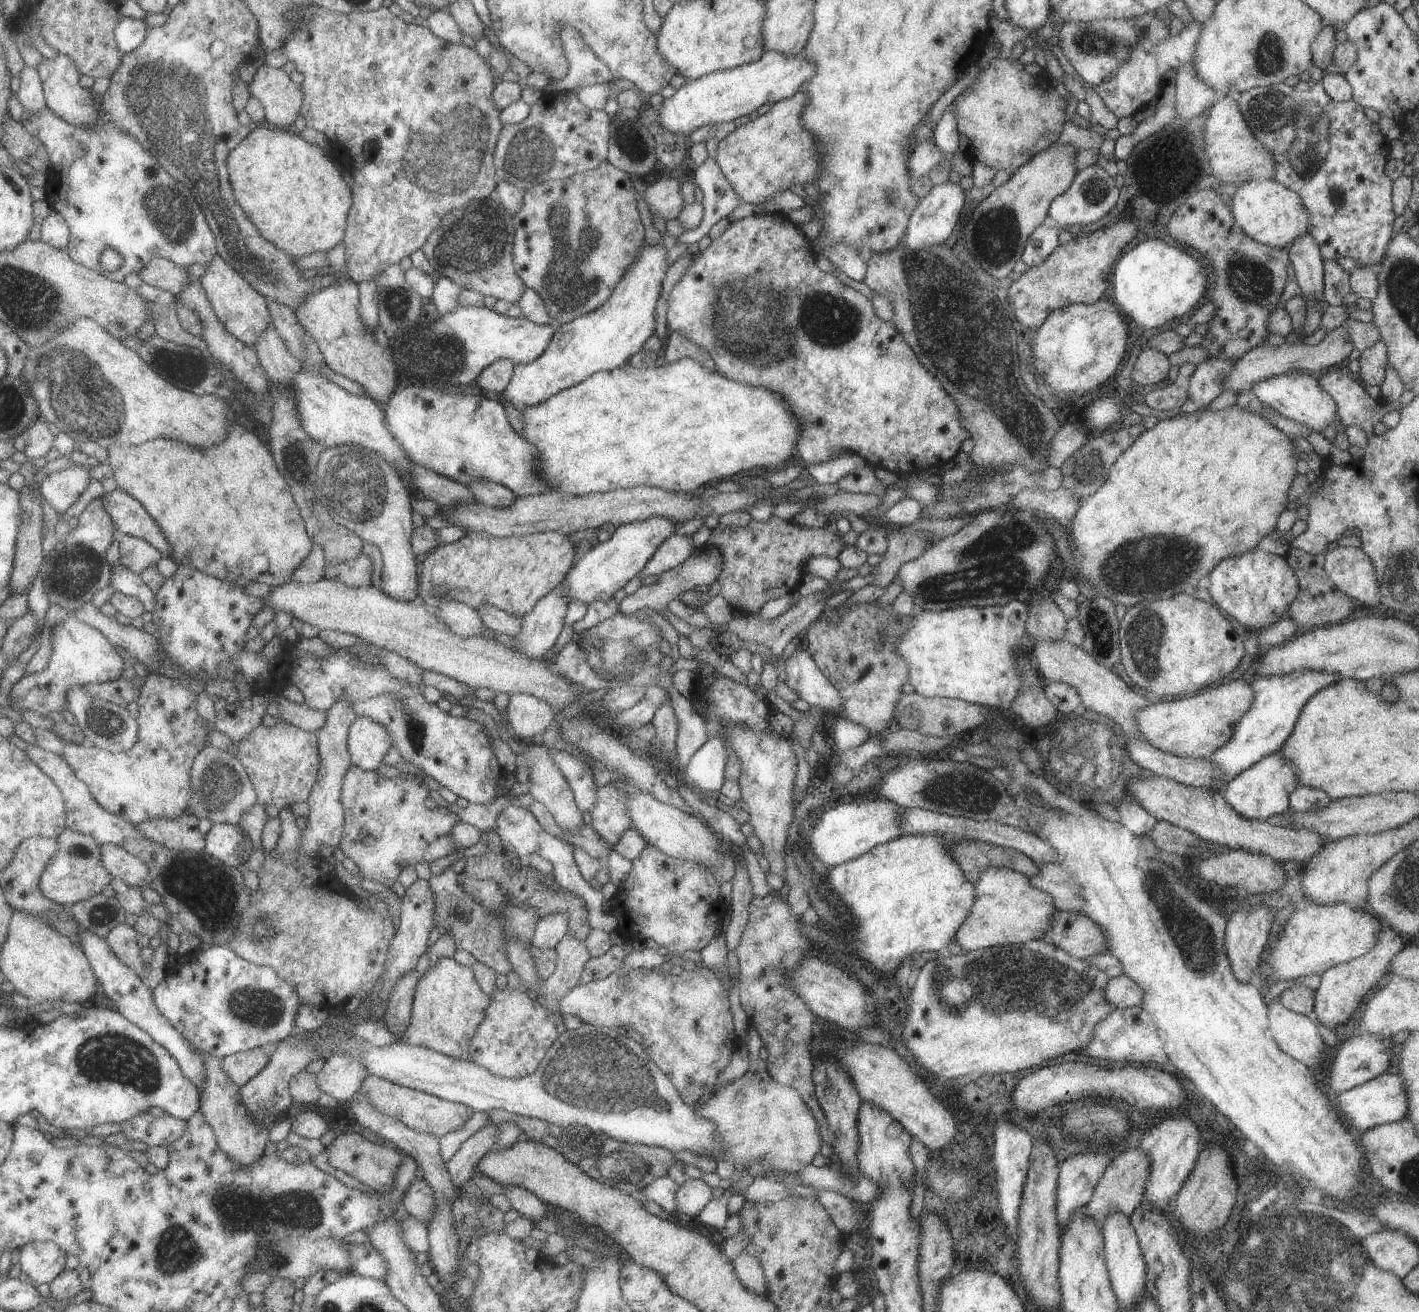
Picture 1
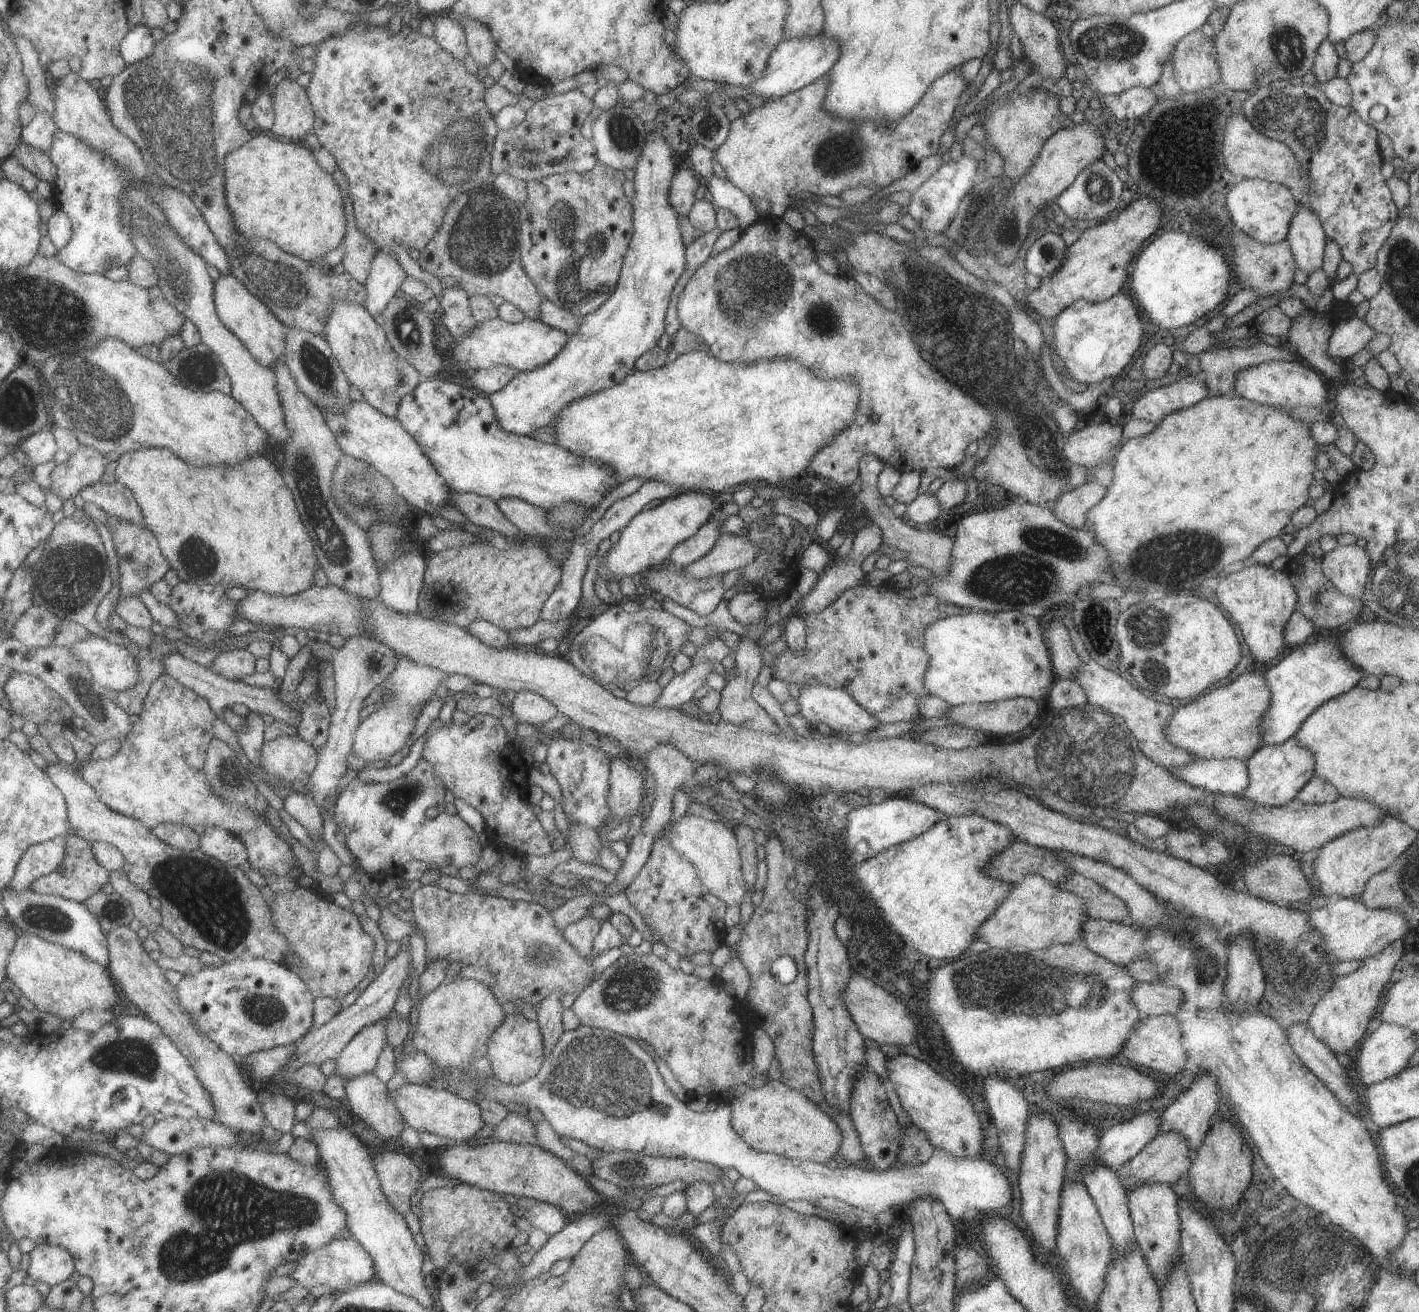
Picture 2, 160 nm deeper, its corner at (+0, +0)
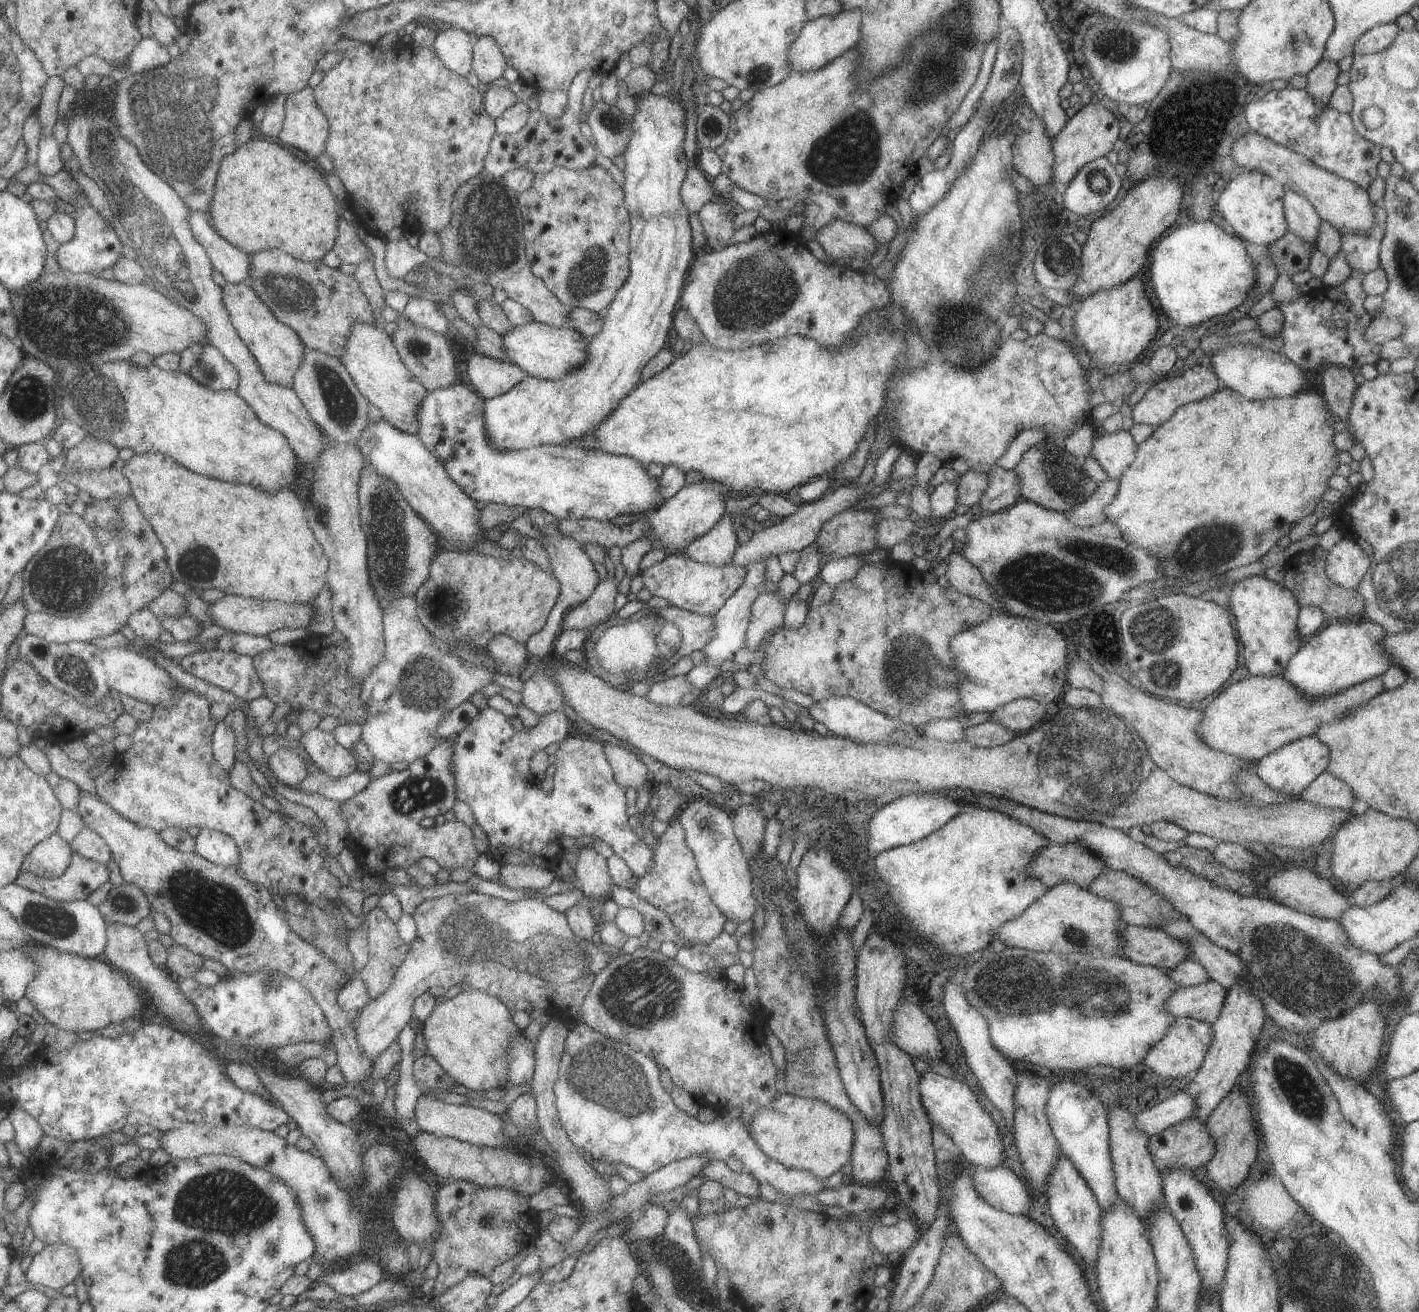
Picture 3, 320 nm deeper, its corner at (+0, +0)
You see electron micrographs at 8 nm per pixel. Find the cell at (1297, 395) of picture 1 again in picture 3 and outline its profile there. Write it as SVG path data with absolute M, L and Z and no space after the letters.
M1224 347L1211 354L1211 369L1229 389L1250 400L1289 397L1304 388L1304 371L1284 353L1262 347Z

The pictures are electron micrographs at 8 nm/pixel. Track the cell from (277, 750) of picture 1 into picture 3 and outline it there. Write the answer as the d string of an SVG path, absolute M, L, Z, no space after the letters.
M283 748L269 756L269 767L275 777L289 787L299 785L308 776L305 761L297 752Z

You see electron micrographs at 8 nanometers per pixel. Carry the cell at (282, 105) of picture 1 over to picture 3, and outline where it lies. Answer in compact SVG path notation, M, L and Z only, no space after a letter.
M307 86L285 95L285 119L279 141L315 162L326 150L329 122L317 105L314 89Z

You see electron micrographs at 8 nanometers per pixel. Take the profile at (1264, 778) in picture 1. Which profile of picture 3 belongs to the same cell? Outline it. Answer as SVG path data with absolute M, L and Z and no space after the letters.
M1316 735L1299 738L1290 744L1275 750L1273 753L1262 757L1254 766L1256 774L1275 791L1282 791L1294 797L1300 797L1308 788L1311 782L1314 782L1329 767L1331 752L1327 744L1324 744Z

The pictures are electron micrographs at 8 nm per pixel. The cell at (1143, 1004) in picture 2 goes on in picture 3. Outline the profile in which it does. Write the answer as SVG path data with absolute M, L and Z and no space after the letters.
M1208 981L1195 987L1179 986L1166 1003L1175 1017L1192 1017L1212 1024L1218 1020L1226 1000L1227 990L1216 981Z

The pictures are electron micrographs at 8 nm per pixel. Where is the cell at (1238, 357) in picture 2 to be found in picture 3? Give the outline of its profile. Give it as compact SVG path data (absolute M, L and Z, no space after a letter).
M1354 271L1350 276L1337 284L1336 286L1324 287L1321 285L1313 285L1312 291L1300 295L1292 302L1280 303L1277 307L1283 312L1285 318L1283 324L1282 336L1284 339L1284 348L1280 353L1284 353L1296 366L1299 366L1303 371L1318 368L1322 364L1332 364L1336 367L1346 367L1347 369L1362 368L1364 364L1376 365L1381 358L1380 352L1382 345L1369 343L1364 338L1366 329L1374 319L1364 309L1364 299L1367 294L1363 289L1363 278L1365 273Z

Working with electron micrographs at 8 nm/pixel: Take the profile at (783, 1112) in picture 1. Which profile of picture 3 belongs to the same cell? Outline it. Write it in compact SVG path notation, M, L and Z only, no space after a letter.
M790 1093L779 1094L773 1101L770 1101L758 1113L753 1115L750 1134L768 1158L778 1161L787 1169L807 1170L819 1179L827 1179L835 1172L840 1171L844 1164L851 1162L855 1141L854 1125L843 1112L840 1112L826 1101L805 1099Z

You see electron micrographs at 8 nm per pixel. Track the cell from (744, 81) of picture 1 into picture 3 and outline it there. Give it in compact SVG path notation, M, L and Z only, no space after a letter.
M853 8L839 12L836 16L821 16L806 21L800 36L789 50L791 73L818 70L843 52L856 47L861 39L862 15L859 8Z

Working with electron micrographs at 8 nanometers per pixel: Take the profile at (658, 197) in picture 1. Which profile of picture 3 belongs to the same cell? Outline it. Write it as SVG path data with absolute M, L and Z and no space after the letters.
M689 167L681 190L683 203L689 212L698 213L714 196L719 195L707 174L700 168Z

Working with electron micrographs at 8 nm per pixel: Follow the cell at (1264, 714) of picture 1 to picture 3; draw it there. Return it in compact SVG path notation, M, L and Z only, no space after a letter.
M1373 620L1366 622L1338 622L1332 621L1319 634L1312 635L1305 639L1302 648L1289 660L1283 677L1288 679L1298 690L1301 690L1307 697L1325 697L1336 694L1338 691L1354 686L1365 680L1381 677L1390 667L1391 658L1389 652L1383 647L1382 639L1386 634L1384 628Z

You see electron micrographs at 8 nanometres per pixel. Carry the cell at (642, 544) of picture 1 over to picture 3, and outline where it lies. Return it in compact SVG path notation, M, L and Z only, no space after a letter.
M704 478L699 483L684 485L673 497L665 500L655 511L648 514L651 526L647 535L659 538L662 548L669 556L684 550L691 542L712 530L726 513L726 496L730 490L721 482Z

